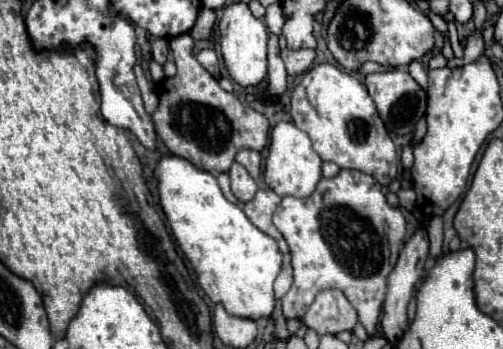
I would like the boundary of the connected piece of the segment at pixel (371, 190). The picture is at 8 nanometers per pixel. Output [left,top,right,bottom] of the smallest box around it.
[244,171,392,333]

